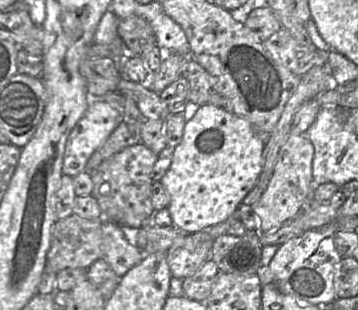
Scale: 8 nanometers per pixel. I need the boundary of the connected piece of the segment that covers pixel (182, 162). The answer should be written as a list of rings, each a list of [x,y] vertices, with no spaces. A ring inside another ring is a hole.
[[[210,103],[201,106],[193,118],[186,122],[183,140],[175,148],[171,167],[161,179],[170,195],[168,208],[174,226],[195,233],[229,219],[258,182],[264,148],[265,141],[247,120]]]

